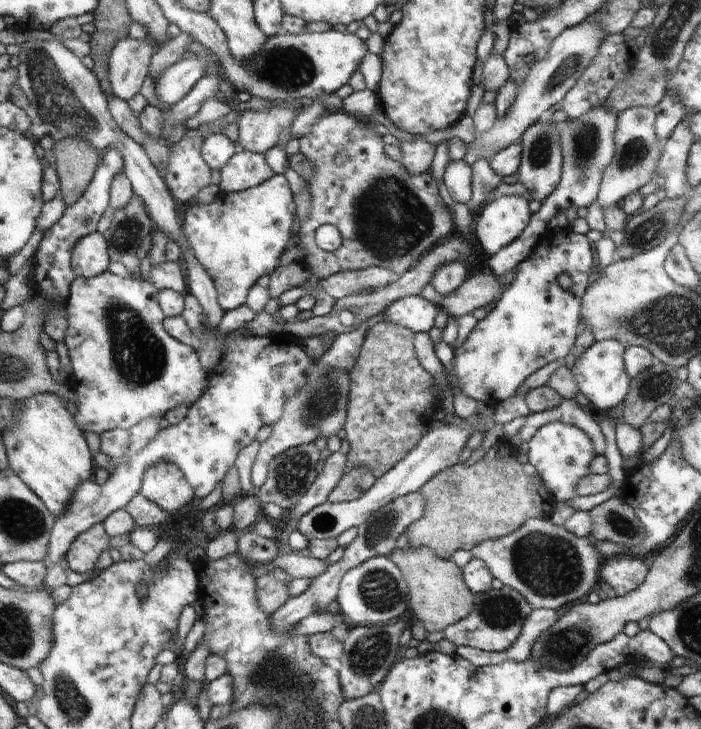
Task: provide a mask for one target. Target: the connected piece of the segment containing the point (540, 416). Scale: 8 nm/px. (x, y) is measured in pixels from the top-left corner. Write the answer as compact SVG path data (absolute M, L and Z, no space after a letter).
M564 399L553 410L532 413L526 420L526 424L514 436L504 436L502 440L506 440L514 449L518 449L524 442L529 442L529 439L532 438L538 428L550 422L562 422L562 424L576 426L590 438L597 454L605 455L605 437L601 432L599 424L590 414L583 412L574 399Z

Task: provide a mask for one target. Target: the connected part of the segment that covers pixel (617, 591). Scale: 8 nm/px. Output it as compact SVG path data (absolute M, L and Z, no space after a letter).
M628 556L611 557L602 566L602 581L613 589L615 596L636 591L649 575L649 569L641 558Z

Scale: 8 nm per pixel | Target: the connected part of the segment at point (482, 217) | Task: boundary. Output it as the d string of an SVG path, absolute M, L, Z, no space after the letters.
M502 196L486 204L473 223L479 251L492 257L519 239L533 217L528 206L521 196Z

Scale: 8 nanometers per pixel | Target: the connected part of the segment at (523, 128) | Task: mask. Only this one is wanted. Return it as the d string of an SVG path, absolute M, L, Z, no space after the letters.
M595 13L585 23L568 28L553 39L549 51L530 68L529 75L519 86L516 99L509 112L504 117L497 118L490 131L467 144L467 152L463 160L468 167L482 160L492 161L497 154L496 150L507 148L520 141L535 123L548 116L551 106L565 99L565 95L573 89L582 72L596 58L601 43L605 39L606 34L602 33L601 27L597 24L597 18L597 13Z

